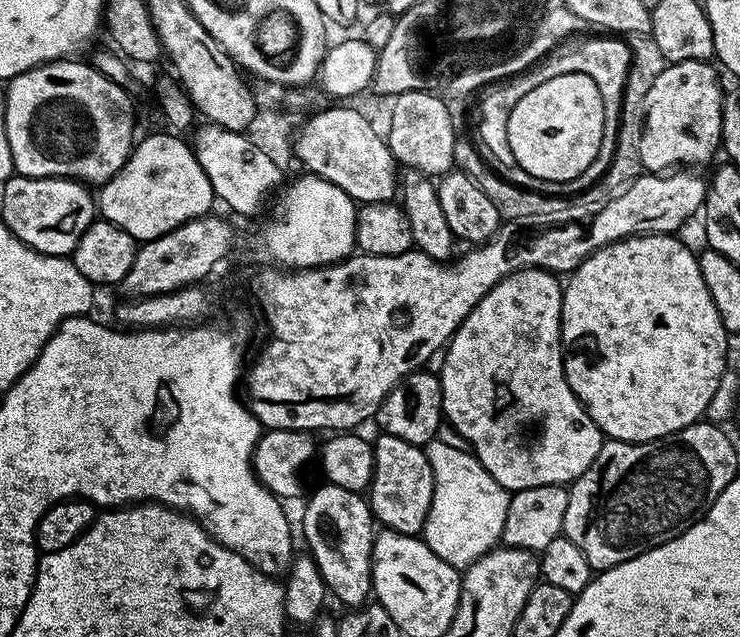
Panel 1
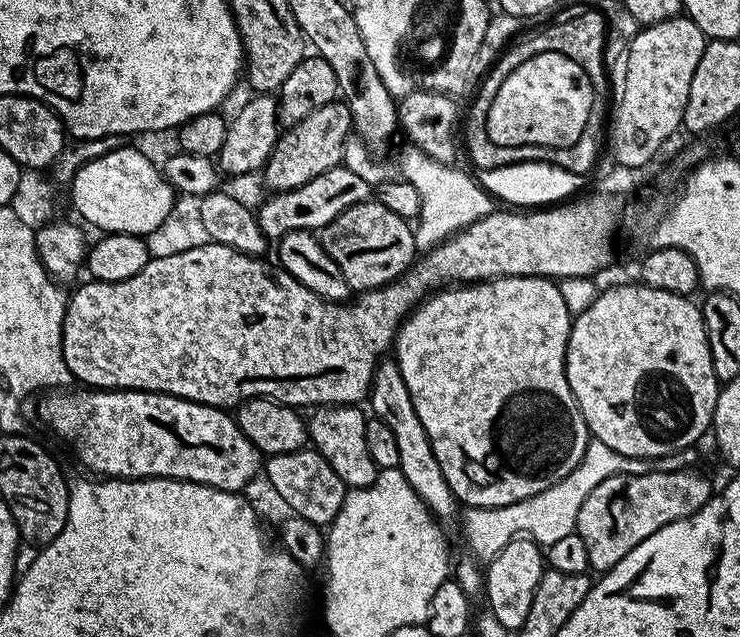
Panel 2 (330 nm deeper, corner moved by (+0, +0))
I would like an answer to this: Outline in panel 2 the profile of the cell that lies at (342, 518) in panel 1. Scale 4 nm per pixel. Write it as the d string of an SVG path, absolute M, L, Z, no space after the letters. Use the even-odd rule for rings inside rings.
M305 446L298 452L270 456L266 460L266 472L267 468L273 490L292 507L295 515L321 526L331 525L336 519L346 495L346 486L319 452Z

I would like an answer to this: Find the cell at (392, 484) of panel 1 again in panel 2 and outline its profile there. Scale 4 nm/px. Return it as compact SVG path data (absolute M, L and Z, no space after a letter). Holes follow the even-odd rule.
M351 404L320 406L306 420L311 447L330 462L334 474L349 489L369 488L376 481L378 471L374 458L370 458L370 450L366 450L366 416L360 410Z

